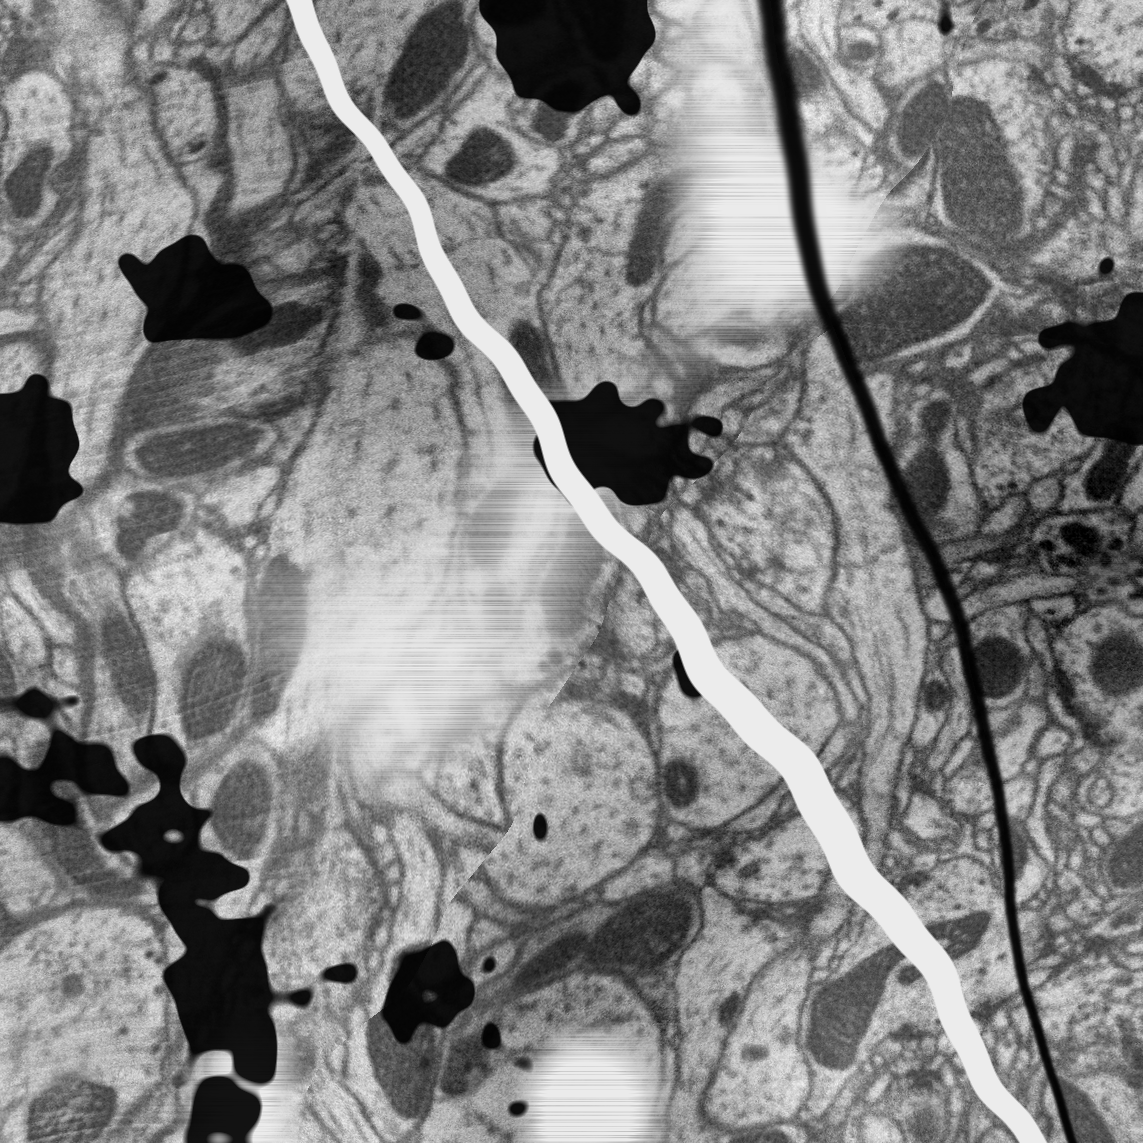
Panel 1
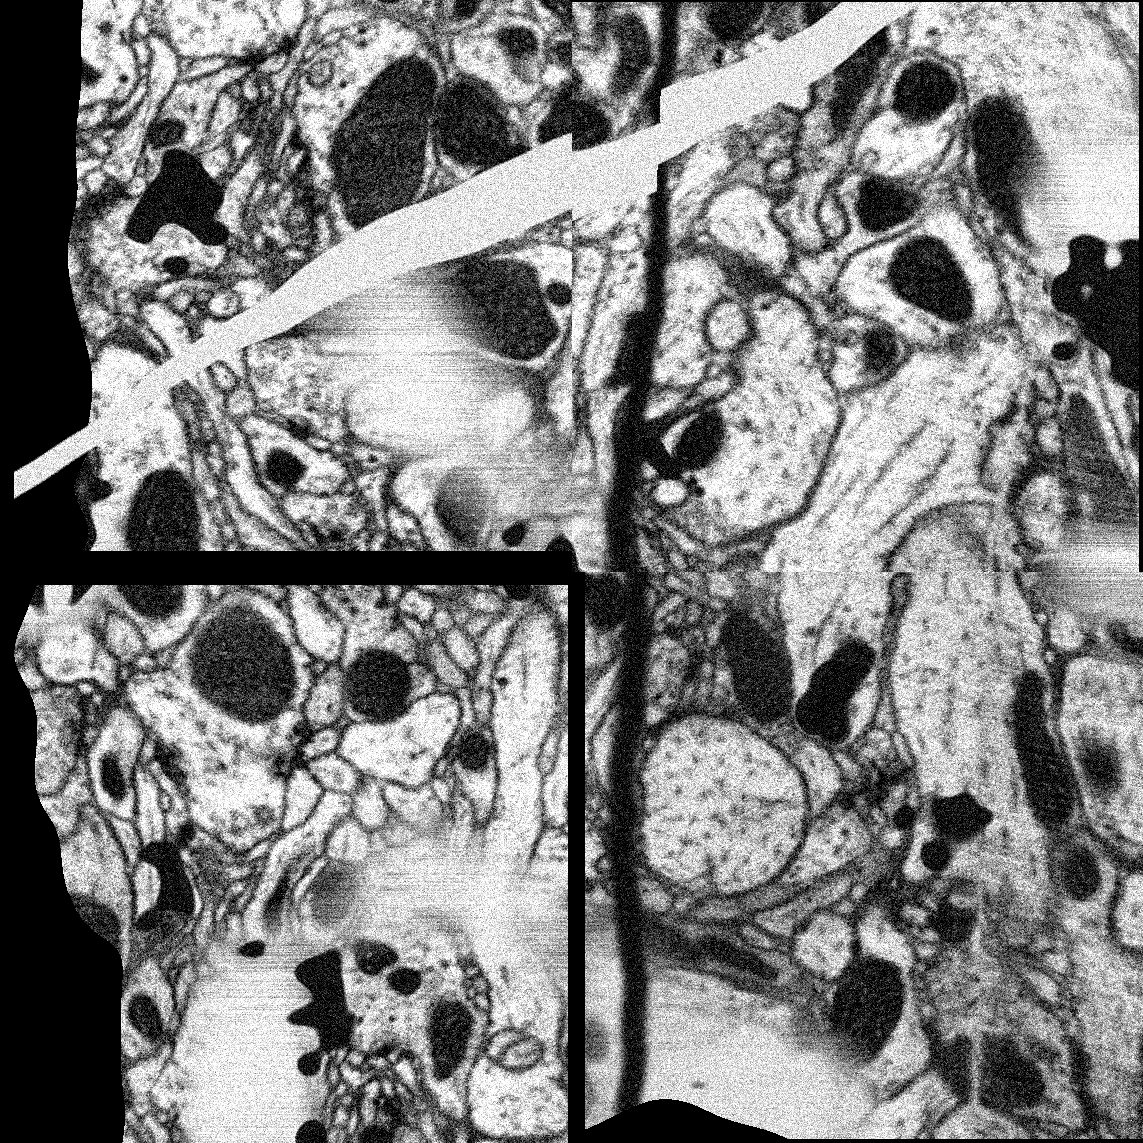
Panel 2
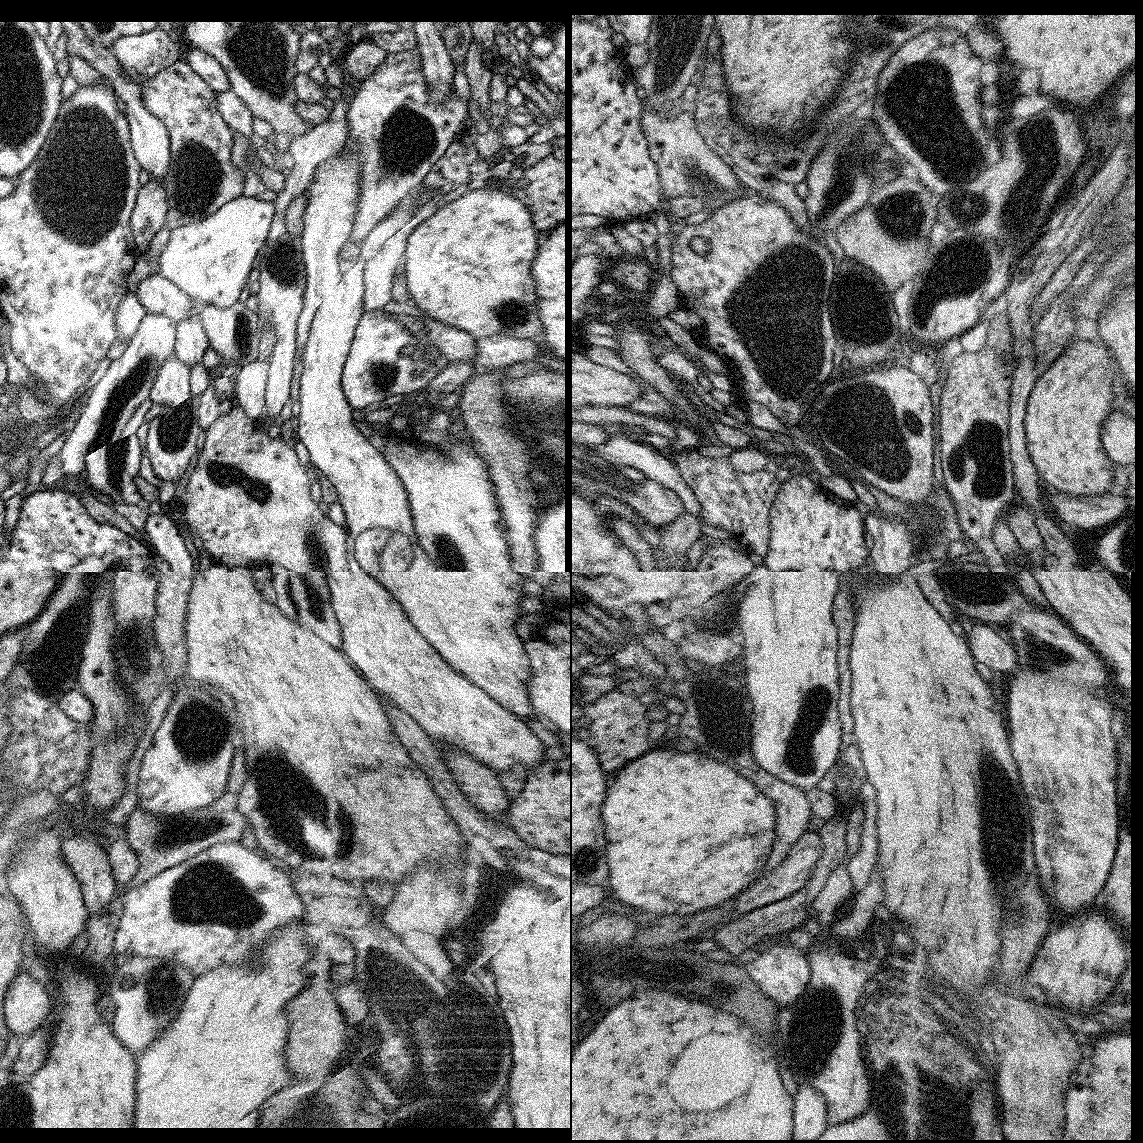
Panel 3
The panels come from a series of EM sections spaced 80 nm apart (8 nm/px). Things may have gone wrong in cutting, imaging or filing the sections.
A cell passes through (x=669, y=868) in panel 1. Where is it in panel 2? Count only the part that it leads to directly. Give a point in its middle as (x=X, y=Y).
(x=648, y=894)

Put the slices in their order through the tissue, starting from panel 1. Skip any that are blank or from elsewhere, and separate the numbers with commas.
1, 2, 3

